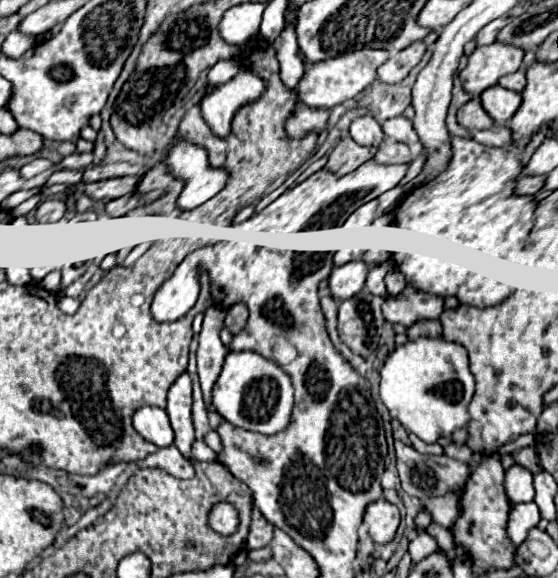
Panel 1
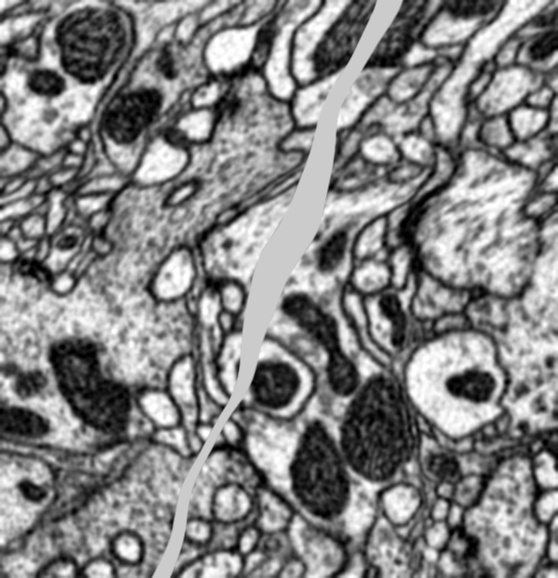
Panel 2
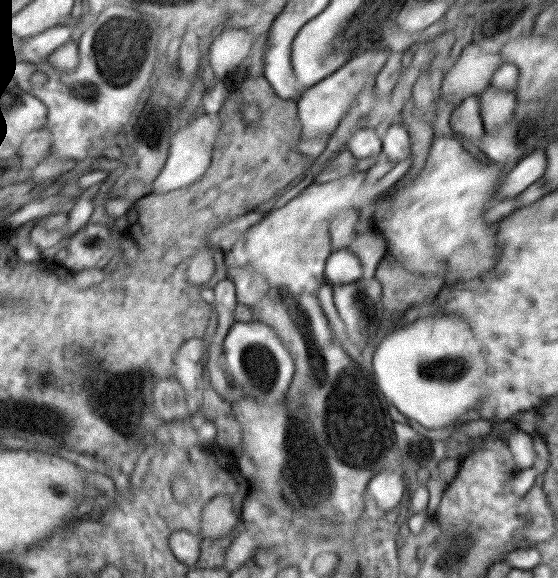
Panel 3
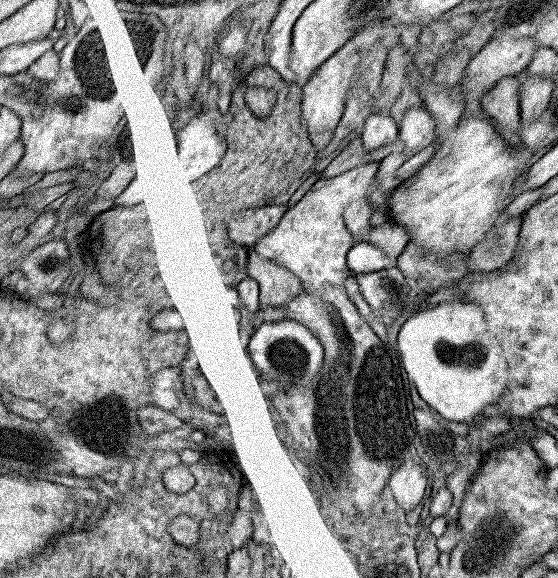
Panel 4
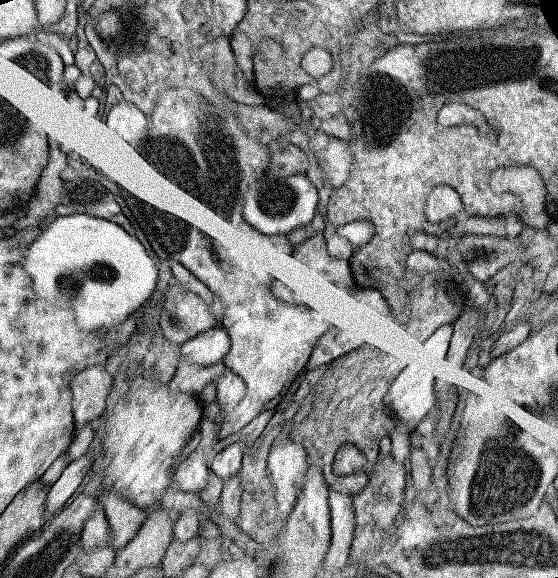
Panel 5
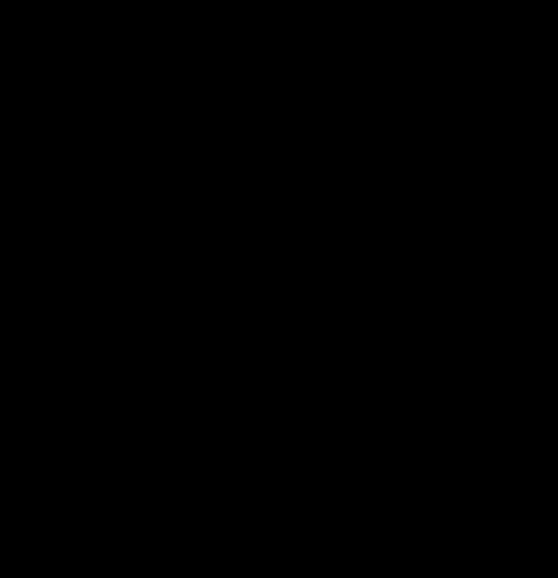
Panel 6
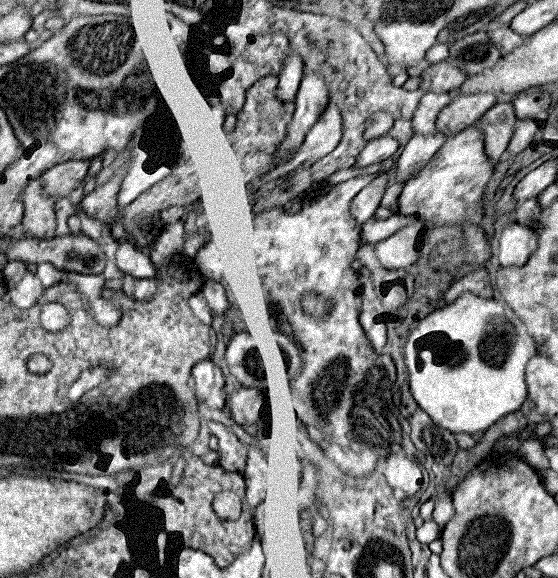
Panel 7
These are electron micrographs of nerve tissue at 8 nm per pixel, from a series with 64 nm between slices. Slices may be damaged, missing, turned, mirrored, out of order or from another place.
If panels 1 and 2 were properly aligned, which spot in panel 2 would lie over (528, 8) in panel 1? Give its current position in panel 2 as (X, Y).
(557, 23)

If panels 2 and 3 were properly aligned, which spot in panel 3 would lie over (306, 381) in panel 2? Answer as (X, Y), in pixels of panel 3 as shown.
(285, 370)

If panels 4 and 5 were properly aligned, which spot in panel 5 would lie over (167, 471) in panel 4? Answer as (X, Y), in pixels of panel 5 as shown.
(329, 68)

